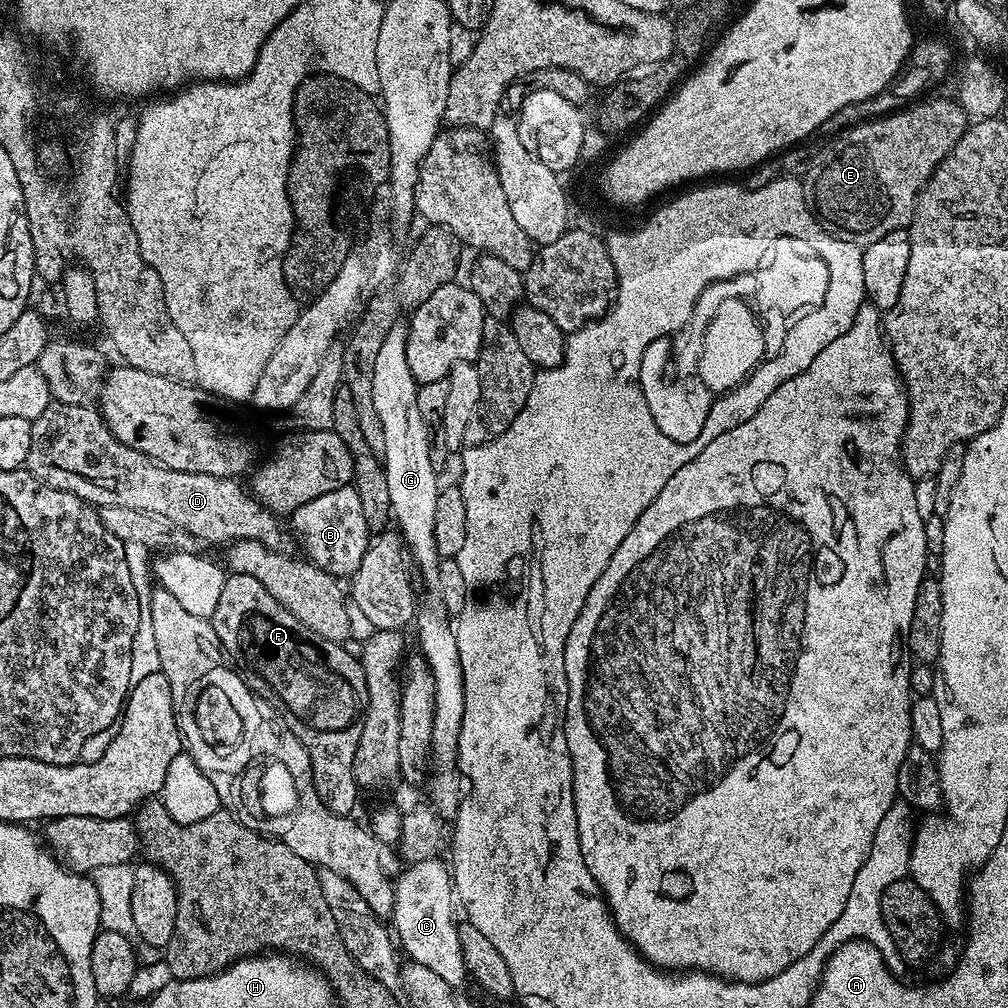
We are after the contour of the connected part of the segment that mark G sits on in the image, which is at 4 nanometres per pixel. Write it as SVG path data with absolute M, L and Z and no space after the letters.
M397 322L392 325L380 351L376 357L375 368L372 371L372 401L375 412L379 414L380 440L384 442L382 459L385 463L387 474L387 501L390 502L394 516L400 526L399 531L403 541L412 545L413 563L417 571L424 568L424 564L440 564L442 559L437 550L436 522L437 498L440 496L441 487L438 486L439 475L430 463L431 433L421 411L418 409L417 390L419 383L413 378L408 364L408 327L405 323Z

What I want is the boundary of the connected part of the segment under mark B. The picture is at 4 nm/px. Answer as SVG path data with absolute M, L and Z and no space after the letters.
M341 486L323 492L318 498L303 504L294 514L296 532L308 551L307 559L323 572L331 572L337 578L354 577L370 547L368 516L364 513L365 497L360 497L355 490L352 486Z

